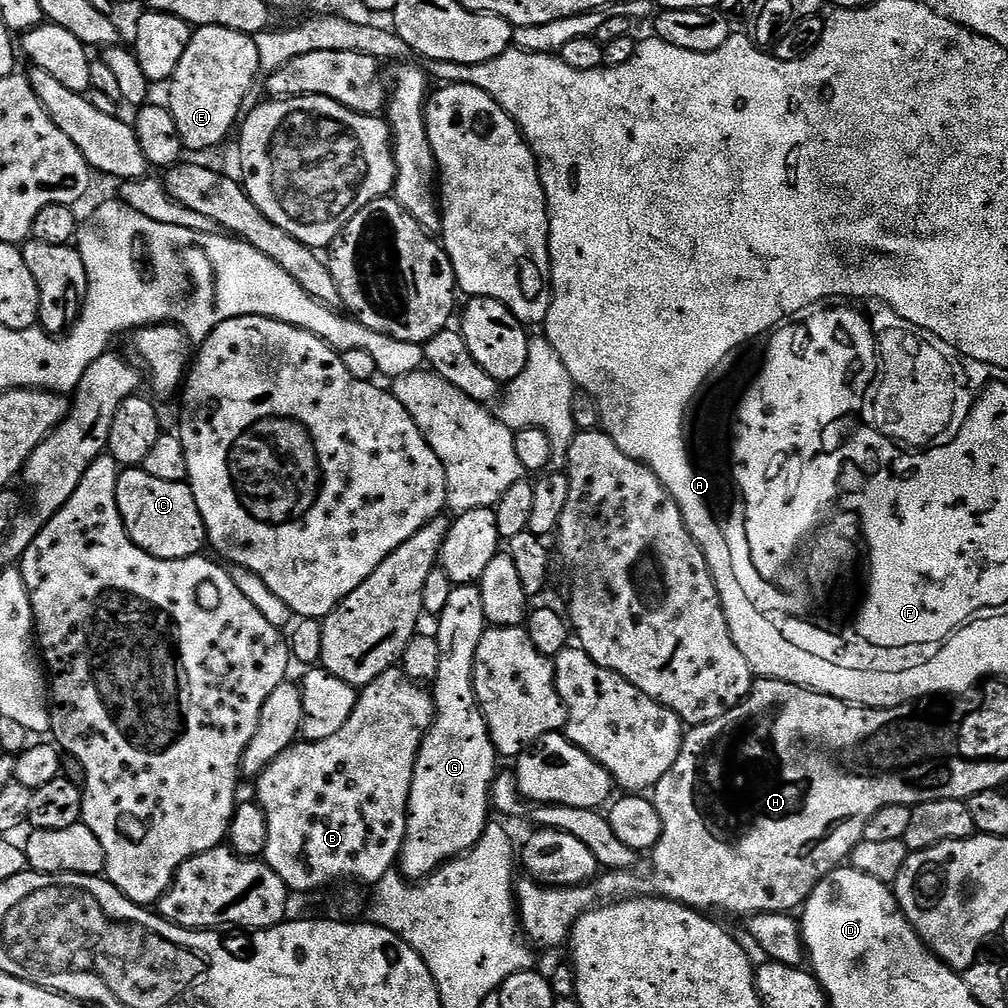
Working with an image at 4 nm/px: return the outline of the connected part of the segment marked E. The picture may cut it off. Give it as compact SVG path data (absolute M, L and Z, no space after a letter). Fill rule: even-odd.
M217 24L205 28L197 27L193 31L190 46L186 46L186 54L182 54L182 62L178 62L178 70L174 70L167 85L168 100L166 99L166 106L172 112L178 134L189 153L216 148L227 138L228 131L237 127L236 120L242 100L249 94L260 75L258 49L249 33L230 30Z

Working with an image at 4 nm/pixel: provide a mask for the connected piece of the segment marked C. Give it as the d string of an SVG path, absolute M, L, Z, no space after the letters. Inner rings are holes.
M128 466L116 480L116 501L128 537L154 558L181 560L205 551L206 533L202 514L187 483L161 482L146 474L143 467Z

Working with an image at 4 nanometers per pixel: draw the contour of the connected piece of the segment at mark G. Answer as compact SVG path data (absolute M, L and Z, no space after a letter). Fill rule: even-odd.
M476 584L455 585L435 624L434 635L438 642L438 674L434 681L435 716L420 744L420 753L416 755L408 799L408 829L398 861L399 871L413 882L424 879L448 861L463 856L482 838L485 826L490 823L490 793L498 775L498 753L488 733L484 713L480 711L480 703L476 700L476 687L472 681L478 642L482 642L486 627L479 587Z

